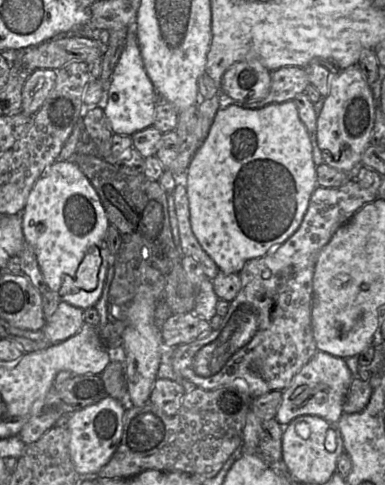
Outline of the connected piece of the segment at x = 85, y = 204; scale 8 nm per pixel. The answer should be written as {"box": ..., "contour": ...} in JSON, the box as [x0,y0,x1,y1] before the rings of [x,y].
{"box":[21,160,114,310],"contour":[[[56,160],[51,164],[32,187],[21,214],[25,242],[33,248],[48,288],[58,296],[60,302],[67,302],[82,310],[95,307],[102,295],[114,256],[106,243],[110,226],[107,214],[98,193],[79,166],[72,160]]]}

